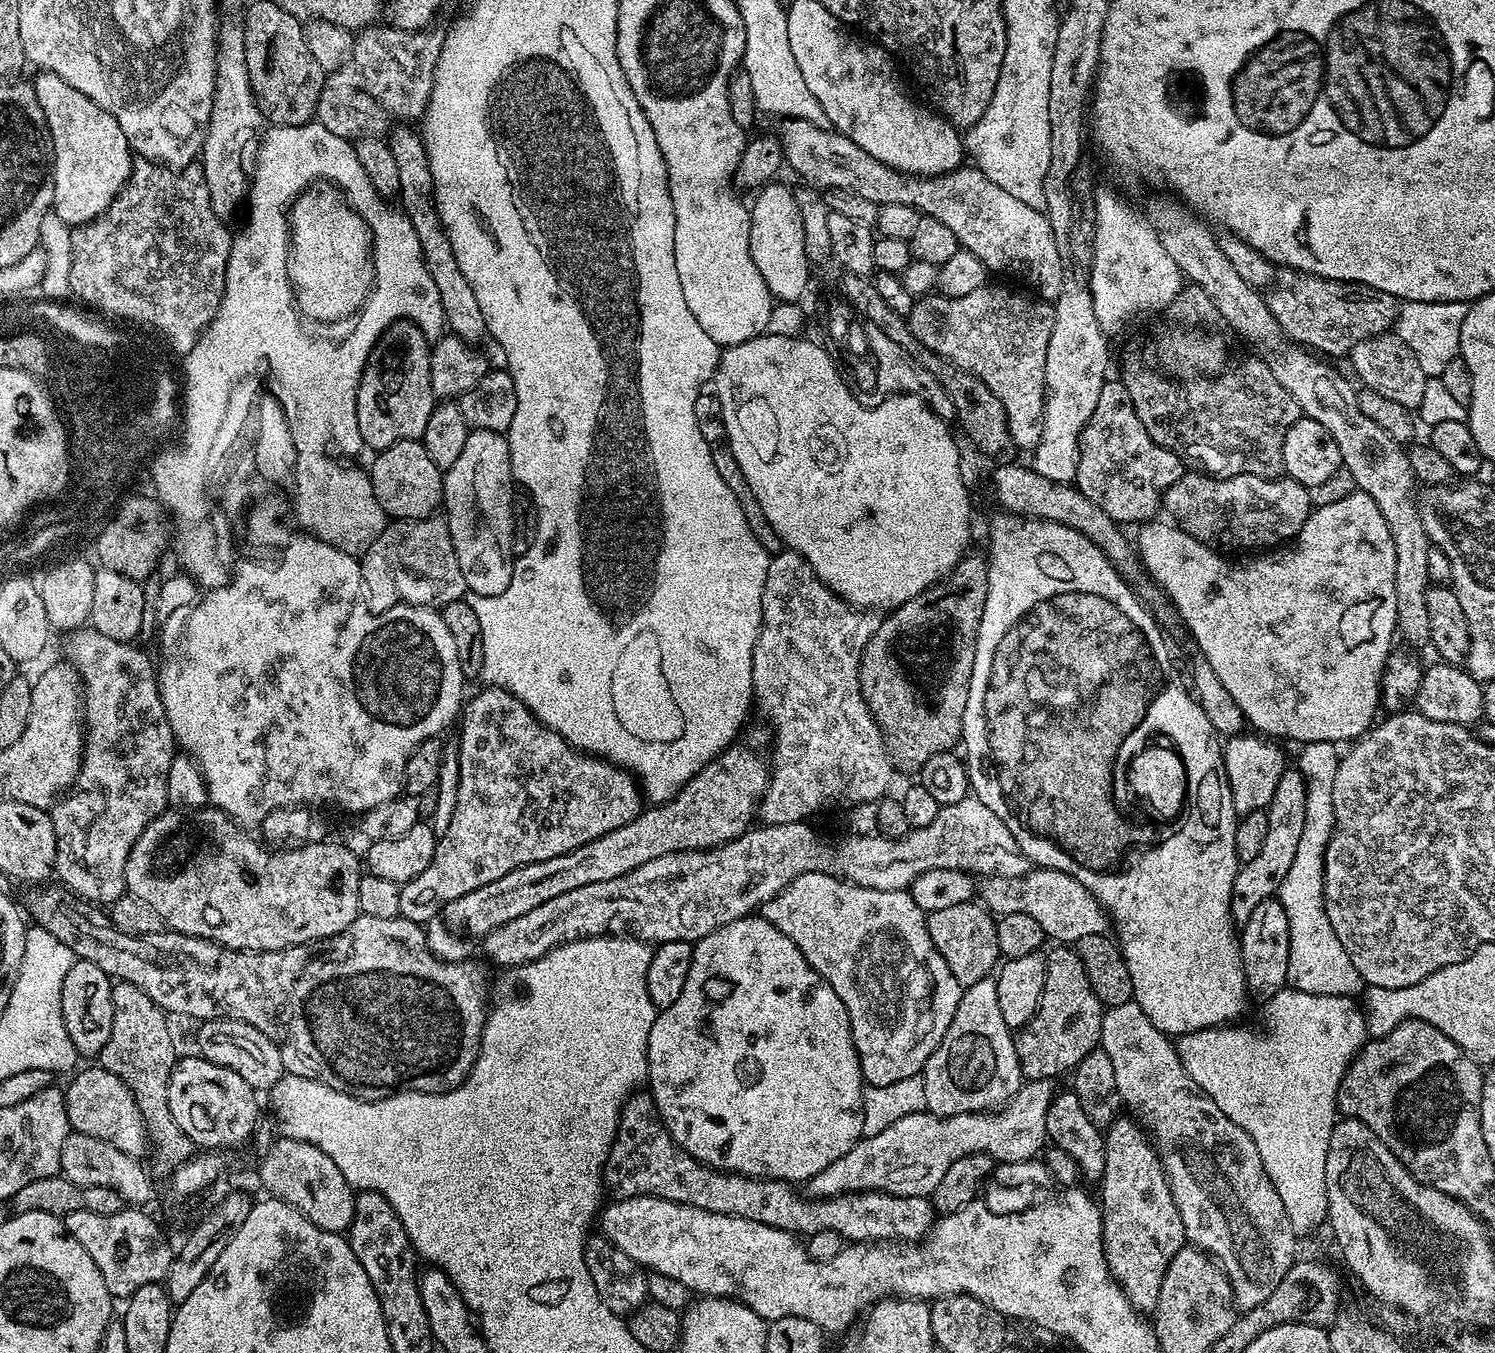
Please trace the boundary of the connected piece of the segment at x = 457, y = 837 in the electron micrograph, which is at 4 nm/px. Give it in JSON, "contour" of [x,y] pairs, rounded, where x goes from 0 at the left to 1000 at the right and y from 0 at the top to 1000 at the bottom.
{"contour":[[[328,507],[322,508],[322,511],[318,515],[314,517],[310,521],[309,528],[307,530],[306,536],[308,535],[308,547],[306,547],[307,559],[308,559],[308,577],[306,578],[306,590],[306,597],[304,599],[303,605],[301,607],[301,610],[299,611],[298,616],[296,616],[292,622],[290,628],[290,634],[288,634],[288,640],[285,640],[285,643],[282,643],[282,646],[280,646],[280,649],[277,649],[274,652],[272,652],[268,657],[268,676],[272,680],[276,680],[280,684],[286,684],[288,678],[290,678],[290,676],[293,676],[293,673],[296,673],[296,670],[298,670],[298,667],[304,667],[304,664],[309,664],[310,661],[314,661],[316,658],[320,658],[320,655],[325,655],[328,652],[330,652],[330,649],[336,649],[336,646],[341,646],[341,643],[346,643],[346,640],[352,640],[357,637],[365,637],[365,634],[373,634],[373,631],[381,631],[381,628],[387,628],[387,625],[392,625],[392,622],[397,622],[397,619],[403,619],[403,616],[408,616],[408,613],[413,613],[413,610],[419,610],[425,603],[427,603],[429,599],[429,583],[427,579],[426,574],[423,573],[419,568],[415,568],[415,565],[407,563],[406,561],[402,560],[399,557],[389,556],[388,554],[383,552],[382,550],[378,548],[376,545],[371,540],[368,540],[355,524],[348,518],[346,514],[341,513],[337,508],[330,508]]]}

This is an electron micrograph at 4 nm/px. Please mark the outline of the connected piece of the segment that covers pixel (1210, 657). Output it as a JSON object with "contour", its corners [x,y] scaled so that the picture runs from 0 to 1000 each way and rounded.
{"contour":[[[906,362],[902,367],[889,373],[878,375],[878,379],[874,383],[871,392],[866,397],[864,404],[856,404],[853,407],[840,409],[838,414],[832,414],[830,417],[823,417],[821,410],[817,409],[814,406],[808,405],[804,401],[793,395],[786,387],[773,387],[774,386],[765,386],[762,388],[763,394],[759,396],[759,404],[761,413],[766,424],[771,427],[777,435],[779,441],[783,444],[787,451],[787,456],[795,463],[796,469],[800,472],[802,484],[812,492],[812,498],[815,498],[817,507],[823,510],[823,516],[831,525],[833,533],[837,535],[841,542],[848,545],[859,547],[870,547],[870,551],[876,548],[906,548],[918,537],[921,531],[920,523],[924,520],[924,503],[926,494],[928,492],[928,486],[932,481],[931,470],[934,466],[934,440],[932,439],[932,398],[930,398],[930,389],[927,389],[927,383],[924,383],[924,377],[919,374],[919,368],[916,365]]]}

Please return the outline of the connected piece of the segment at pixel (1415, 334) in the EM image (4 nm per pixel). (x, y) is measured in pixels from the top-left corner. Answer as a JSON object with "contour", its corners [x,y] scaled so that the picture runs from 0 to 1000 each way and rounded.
{"contour":[[[943,222],[937,224],[932,248],[943,256],[946,265],[948,265],[948,271],[951,271],[951,276],[962,279],[965,273],[967,273],[967,270],[977,262],[978,238],[982,229],[983,225],[978,222]]]}

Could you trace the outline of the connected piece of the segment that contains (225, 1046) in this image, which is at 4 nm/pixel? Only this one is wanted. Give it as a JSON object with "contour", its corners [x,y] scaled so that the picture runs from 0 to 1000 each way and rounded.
{"contour":[[[137,754],[131,763],[130,777],[137,783],[157,791],[167,803],[174,807],[181,804],[191,795],[187,775],[170,758],[161,754]]]}

